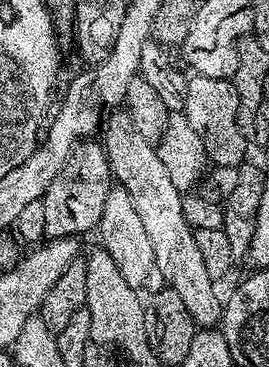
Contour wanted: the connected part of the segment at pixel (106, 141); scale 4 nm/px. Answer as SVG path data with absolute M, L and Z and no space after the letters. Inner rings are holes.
M123 109L113 111L116 112L113 115L111 112L102 123L102 146L113 180L130 193L130 201L134 201L134 209L150 236L150 245L154 245L155 274L161 275L165 279L163 282L182 297L197 328L215 328L222 319L222 299L216 296L217 284L210 273L206 273L195 230L186 221L186 213L182 213L182 192L174 189L166 174L166 165L162 165L162 157L158 157L155 146L134 129L134 121L130 121L128 112Z

